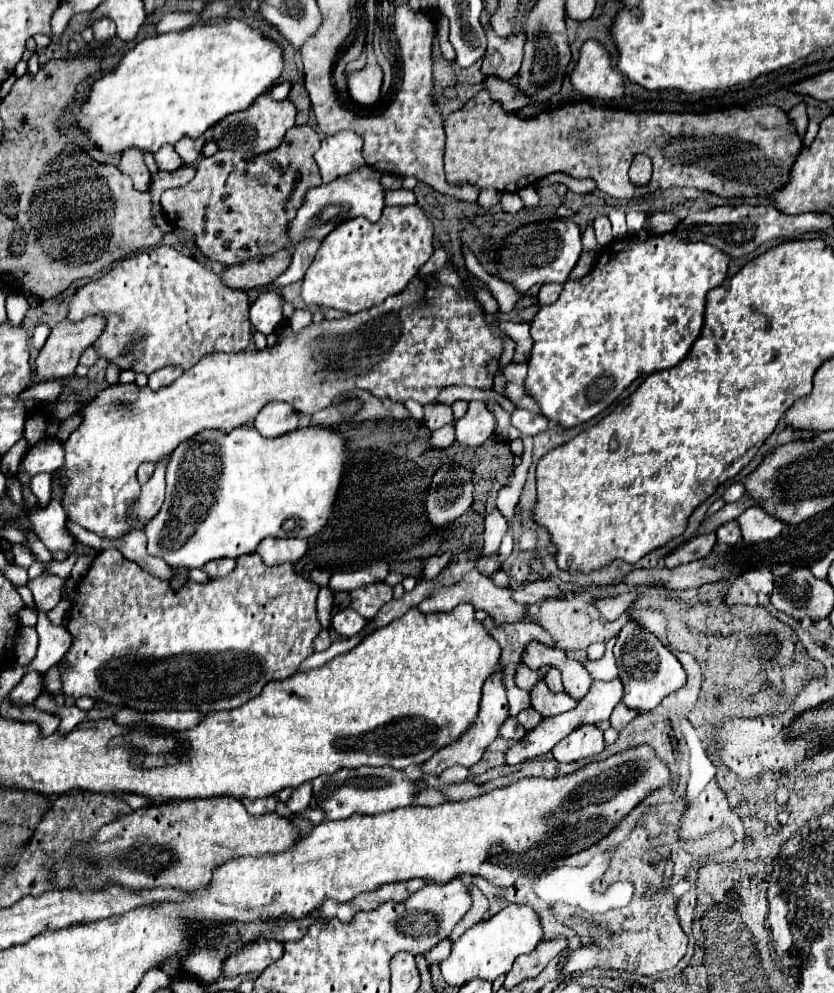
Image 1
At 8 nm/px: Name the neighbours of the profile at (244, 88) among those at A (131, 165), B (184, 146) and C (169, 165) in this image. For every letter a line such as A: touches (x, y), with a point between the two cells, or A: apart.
A: touches (130, 148)
B: touches (189, 137)
C: touches (161, 147)

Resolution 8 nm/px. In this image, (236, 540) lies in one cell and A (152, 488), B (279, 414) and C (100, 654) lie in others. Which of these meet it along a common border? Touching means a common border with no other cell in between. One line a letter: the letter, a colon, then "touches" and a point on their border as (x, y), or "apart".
A: touches (164, 493)
B: touches (272, 437)
C: touches (245, 554)

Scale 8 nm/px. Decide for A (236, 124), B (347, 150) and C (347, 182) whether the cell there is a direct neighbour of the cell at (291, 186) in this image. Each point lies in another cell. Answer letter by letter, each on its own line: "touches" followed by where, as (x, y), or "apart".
A: touches (257, 153)
B: touches (315, 160)
C: touches (296, 213)

